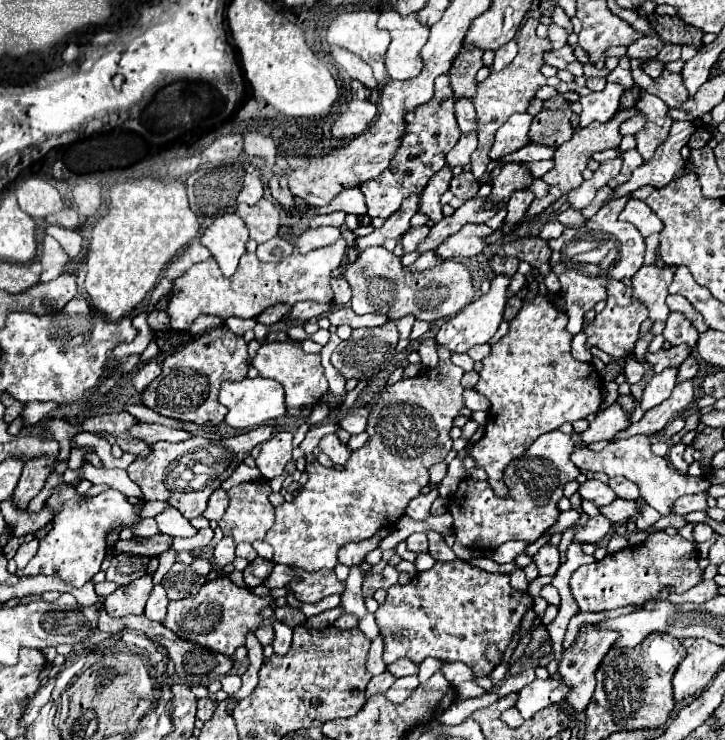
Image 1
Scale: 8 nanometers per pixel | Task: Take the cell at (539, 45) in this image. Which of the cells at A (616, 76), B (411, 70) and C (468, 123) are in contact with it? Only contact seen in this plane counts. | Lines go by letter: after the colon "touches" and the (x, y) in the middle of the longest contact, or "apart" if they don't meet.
A: apart
B: apart
C: touches (474, 113)

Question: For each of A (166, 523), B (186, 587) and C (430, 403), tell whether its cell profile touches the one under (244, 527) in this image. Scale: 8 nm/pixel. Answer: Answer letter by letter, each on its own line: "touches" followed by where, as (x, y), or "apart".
A: apart
B: apart
C: touches (272, 524)

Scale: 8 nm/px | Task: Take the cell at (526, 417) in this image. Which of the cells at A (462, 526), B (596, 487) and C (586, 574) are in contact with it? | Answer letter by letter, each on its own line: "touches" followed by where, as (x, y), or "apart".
A: touches (509, 463)
B: apart
C: apart

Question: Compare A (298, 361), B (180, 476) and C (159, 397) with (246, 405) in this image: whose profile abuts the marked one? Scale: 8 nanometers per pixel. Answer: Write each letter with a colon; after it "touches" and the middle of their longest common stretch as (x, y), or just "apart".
A: touches (279, 384)
B: touches (254, 427)
C: touches (219, 391)

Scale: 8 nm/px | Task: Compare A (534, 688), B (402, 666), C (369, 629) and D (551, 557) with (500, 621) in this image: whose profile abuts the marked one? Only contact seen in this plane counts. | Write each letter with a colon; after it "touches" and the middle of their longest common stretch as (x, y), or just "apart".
A: apart
B: touches (402, 658)
C: touches (377, 624)
D: apart

